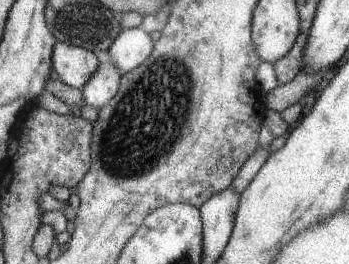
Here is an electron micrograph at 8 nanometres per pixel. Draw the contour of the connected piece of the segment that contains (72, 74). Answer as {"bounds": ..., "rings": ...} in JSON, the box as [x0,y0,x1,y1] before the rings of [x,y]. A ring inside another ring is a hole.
{"bounds":[52,41,99,89],"rings":[[[57,41],[52,52],[53,73],[65,84],[82,89],[98,69],[99,56],[86,48]]]}

